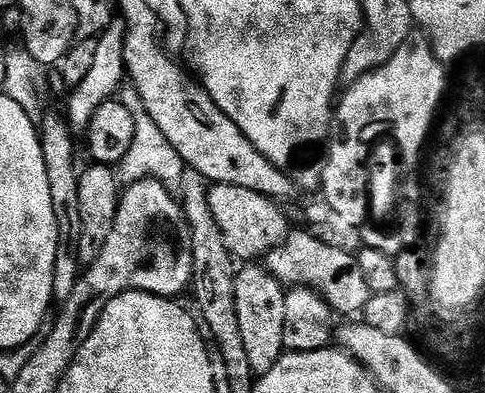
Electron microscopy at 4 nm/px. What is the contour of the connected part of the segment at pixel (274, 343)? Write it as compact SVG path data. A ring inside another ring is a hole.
M245 264L237 270L235 280L235 308L239 308L239 332L243 332L243 345L247 347L247 360L251 360L254 375L271 372L285 350L283 344L283 304L286 287L261 264Z

